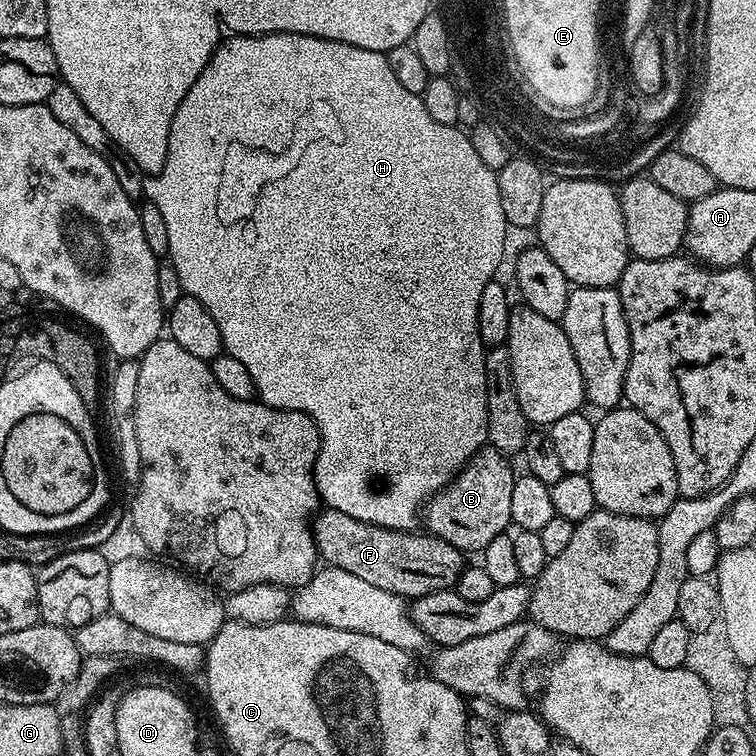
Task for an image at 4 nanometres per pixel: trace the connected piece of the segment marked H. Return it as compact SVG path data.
M268 32L265 36L229 35L212 53L210 62L198 74L198 82L186 90L186 98L182 98L182 106L178 106L178 114L174 114L174 122L170 126L168 153L166 162L157 176L145 179L143 195L152 199L160 220L164 223L164 236L168 239L167 259L178 274L183 295L198 298L202 306L218 322L218 334L222 334L224 352L238 358L246 370L250 370L250 378L254 378L256 394L261 404L271 408L285 408L291 412L307 412L320 431L320 453L316 455L314 475L316 489L320 491L320 499L334 510L342 511L354 519L374 526L394 529L415 529L418 517L429 496L438 492L452 480L452 477L485 447L488 439L488 391L486 390L486 366L484 365L485 347L478 334L478 306L482 298L482 286L494 279L500 268L500 259L504 256L504 239L510 233L510 227L502 212L499 197L498 176L482 158L478 158L472 145L471 135L461 130L456 124L434 122L434 117L426 111L423 96L410 94L398 83L398 77L390 70L387 55L374 50L362 50L362 46L350 46L346 42L334 42L326 38L314 38L297 32Z

